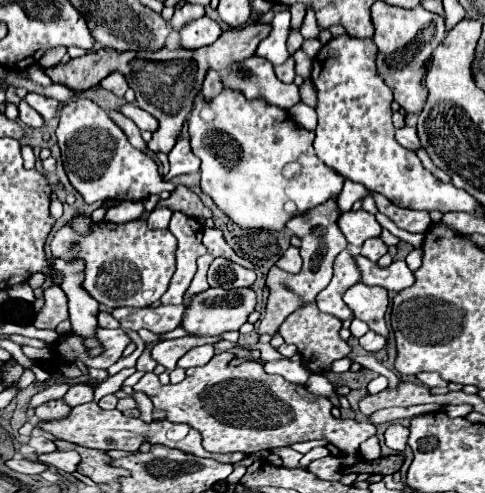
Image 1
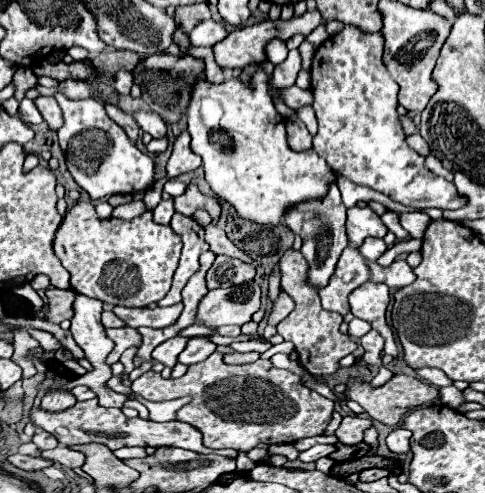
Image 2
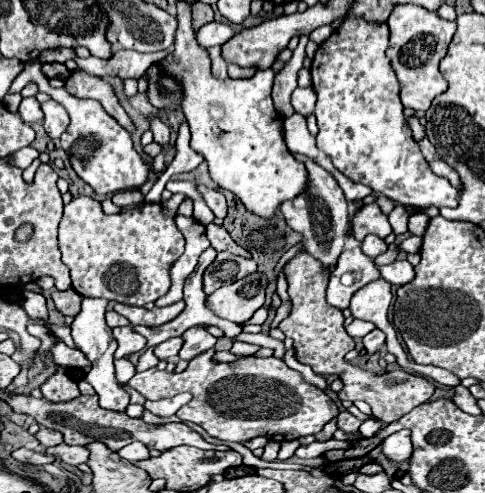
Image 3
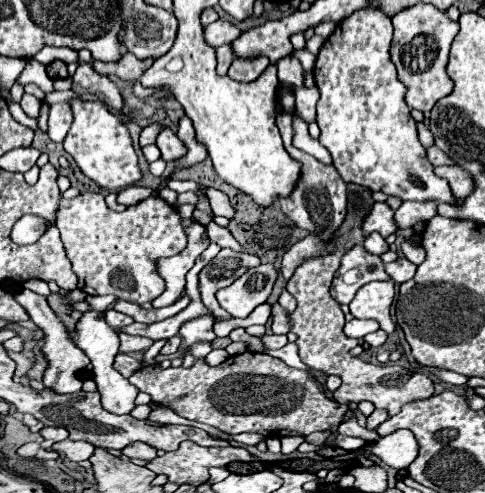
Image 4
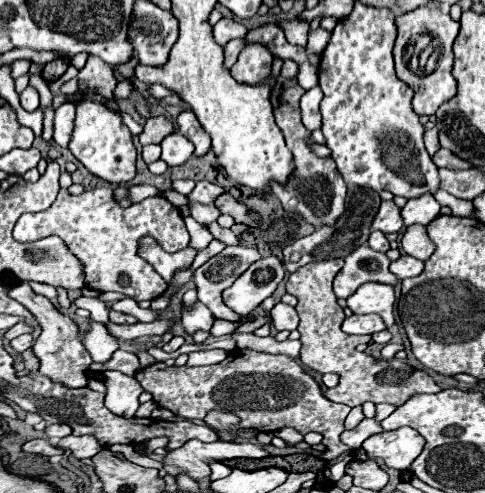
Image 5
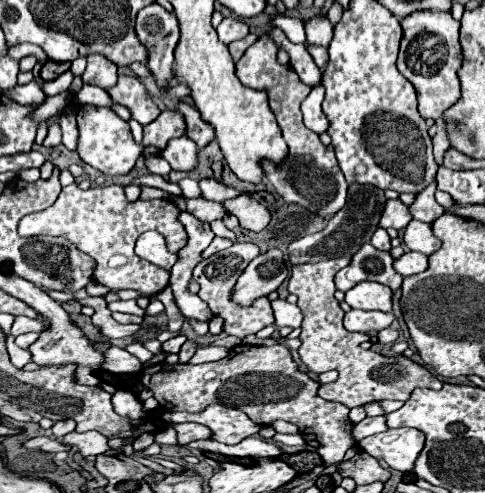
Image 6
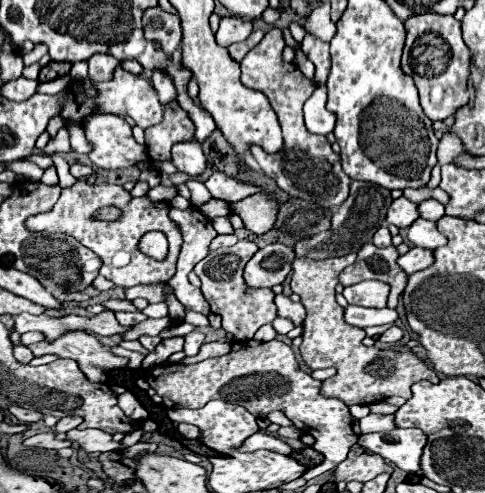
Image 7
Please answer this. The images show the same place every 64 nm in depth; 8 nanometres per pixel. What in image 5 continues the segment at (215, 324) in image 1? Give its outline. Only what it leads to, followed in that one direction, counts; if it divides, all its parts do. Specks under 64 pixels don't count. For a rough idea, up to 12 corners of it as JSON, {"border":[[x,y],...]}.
{"border":[[260,258],[224,292],[246,316],[274,294],[286,268]]}

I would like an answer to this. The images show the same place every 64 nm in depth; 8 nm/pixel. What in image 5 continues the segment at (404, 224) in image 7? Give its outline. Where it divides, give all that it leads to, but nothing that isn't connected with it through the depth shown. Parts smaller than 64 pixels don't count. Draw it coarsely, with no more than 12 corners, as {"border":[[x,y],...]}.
{"border":[[392,200],[382,202],[372,230],[384,234],[404,226],[400,208]]}

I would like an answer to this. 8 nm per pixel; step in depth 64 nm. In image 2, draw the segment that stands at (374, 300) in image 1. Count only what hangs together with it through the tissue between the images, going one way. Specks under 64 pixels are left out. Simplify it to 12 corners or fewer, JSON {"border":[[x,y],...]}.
{"border":[[362,284],[350,294],[350,310],[386,338],[384,352],[398,346],[386,324],[388,286]]}

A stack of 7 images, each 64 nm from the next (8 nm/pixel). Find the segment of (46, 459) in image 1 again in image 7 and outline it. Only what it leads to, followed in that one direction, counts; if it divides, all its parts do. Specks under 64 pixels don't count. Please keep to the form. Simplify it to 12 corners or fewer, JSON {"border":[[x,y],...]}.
{"border":[[70,430],[62,438],[88,454],[123,451],[139,442],[143,430],[114,442],[104,430]]}

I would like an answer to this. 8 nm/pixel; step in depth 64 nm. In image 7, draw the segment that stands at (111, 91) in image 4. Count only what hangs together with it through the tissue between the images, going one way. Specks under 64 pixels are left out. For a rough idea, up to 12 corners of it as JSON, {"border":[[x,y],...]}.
{"border":[[108,54],[88,60],[90,80],[110,80],[118,60]]}

